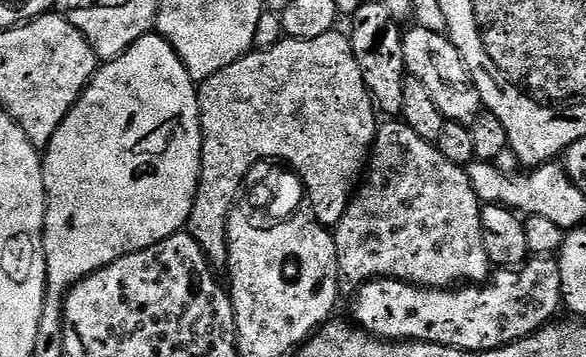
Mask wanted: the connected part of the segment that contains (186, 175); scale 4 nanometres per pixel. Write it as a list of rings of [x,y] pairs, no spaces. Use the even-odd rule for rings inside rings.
[[[149,35],[138,39],[120,57],[105,61],[96,70],[91,83],[84,89],[84,94],[76,100],[76,106],[69,111],[66,119],[50,139],[46,152],[43,154],[44,186],[48,192],[48,214],[44,224],[44,250],[46,251],[46,271],[48,272],[48,290],[46,303],[42,307],[42,324],[38,333],[48,337],[64,331],[64,301],[68,292],[86,275],[114,263],[128,253],[137,253],[140,249],[148,249],[152,245],[173,237],[188,224],[188,216],[194,207],[196,188],[200,182],[200,156],[204,154],[204,133],[200,129],[200,94],[197,82],[193,81],[190,71],[182,63],[170,42],[159,35]]]

